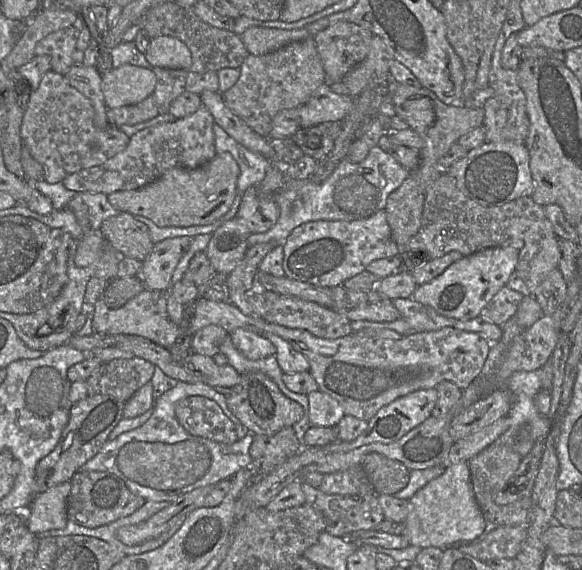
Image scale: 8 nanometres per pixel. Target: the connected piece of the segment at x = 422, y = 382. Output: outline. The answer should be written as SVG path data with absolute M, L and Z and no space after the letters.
M201 297L188 306L191 306L188 328L192 334L207 325L218 325L228 334L241 328L264 337L266 334L280 336L308 359L309 372L319 390L336 399L345 415L366 421L397 398L416 390L434 388L445 380L455 383L462 390L468 388L481 374L491 347L491 342L478 333L453 327L417 332L398 340L373 337L367 332L324 339L306 330L291 329L244 315L228 300L216 302Z

